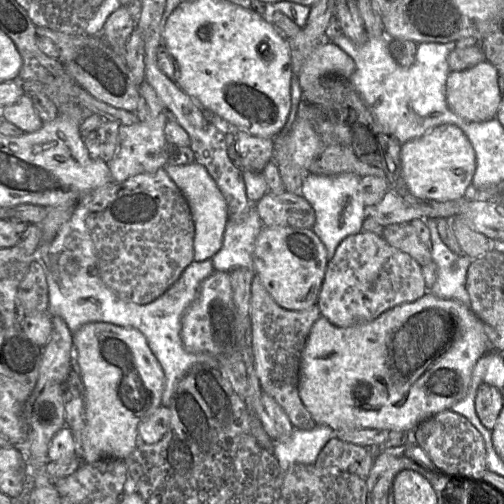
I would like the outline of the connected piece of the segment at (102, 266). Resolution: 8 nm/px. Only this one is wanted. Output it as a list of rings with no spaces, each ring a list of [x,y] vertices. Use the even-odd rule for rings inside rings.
[[[164,167],[94,190],[86,225],[96,250],[99,276],[124,301],[138,305],[155,301],[194,260],[191,210]]]

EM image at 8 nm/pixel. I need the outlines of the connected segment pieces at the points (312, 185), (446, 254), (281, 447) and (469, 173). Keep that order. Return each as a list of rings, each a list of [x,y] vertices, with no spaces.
[[[308,172],[304,176],[300,193],[315,211],[316,220],[311,229],[325,245],[328,261],[334,256],[337,246],[344,238],[362,231],[368,207],[359,192],[360,179],[353,173],[326,176]]]
[[[426,218],[431,237],[432,262],[437,266],[437,278],[428,289],[433,295],[443,299],[453,299],[471,307],[466,289],[466,274],[471,258],[452,252],[441,240],[436,221]]]
[[[316,425],[311,430],[293,429],[286,440],[274,442],[274,456],[286,472],[294,464],[314,464],[325,444],[335,437],[335,431],[325,425]]]
[[[442,124],[429,129],[419,138],[402,144],[401,165],[407,188],[416,198],[456,200],[471,192],[476,156],[469,139],[458,126]]]

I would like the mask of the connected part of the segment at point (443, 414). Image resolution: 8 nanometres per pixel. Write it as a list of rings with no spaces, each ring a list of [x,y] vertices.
[[[444,410],[419,423],[413,431],[417,445],[429,456],[436,470],[451,476],[482,481],[487,469],[485,442],[467,418],[451,410]]]

